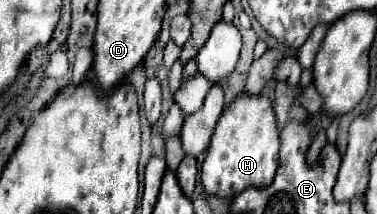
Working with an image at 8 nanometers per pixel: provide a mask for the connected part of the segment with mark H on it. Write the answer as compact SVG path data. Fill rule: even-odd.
M245 92L239 94L223 110L211 136L207 158L201 166L201 180L205 192L221 198L231 198L241 194L249 186L269 186L279 168L279 148L281 140L271 100L267 96L251 96Z

